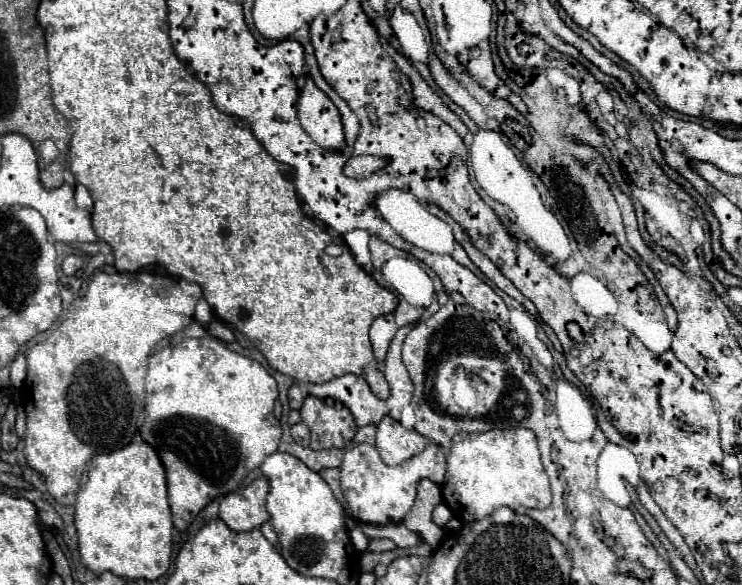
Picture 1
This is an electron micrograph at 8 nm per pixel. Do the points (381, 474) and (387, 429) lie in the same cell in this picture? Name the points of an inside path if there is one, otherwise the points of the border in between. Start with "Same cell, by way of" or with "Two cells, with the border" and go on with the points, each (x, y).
Two cells, with the border (375, 445), (384, 464), (388, 466), (402, 464), (402, 462), (421, 454), (426, 448)

